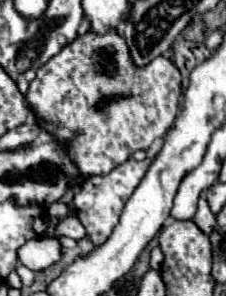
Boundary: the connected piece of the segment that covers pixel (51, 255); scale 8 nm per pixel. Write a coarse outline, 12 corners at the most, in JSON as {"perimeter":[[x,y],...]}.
{"perimeter":[[35,237],[19,249],[19,261],[43,271],[61,261],[55,237]]}

